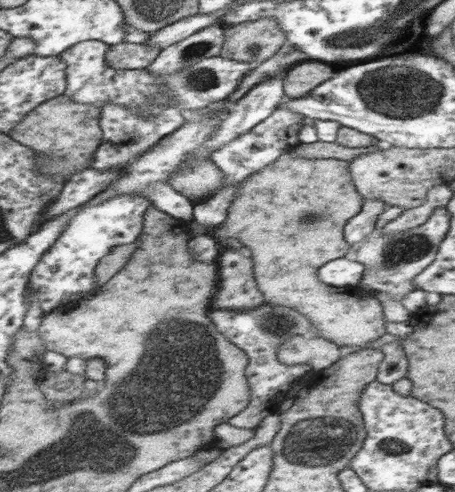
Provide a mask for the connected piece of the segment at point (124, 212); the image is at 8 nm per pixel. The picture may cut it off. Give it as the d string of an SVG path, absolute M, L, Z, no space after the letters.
M123 194L111 198L99 206L83 208L65 228L57 244L47 252L34 268L31 276L33 294L41 301L45 314L53 312L63 305L64 296L91 292L97 288L97 268L105 256L119 245L137 242L144 234L145 221L149 207L153 206L149 198L139 194Z

